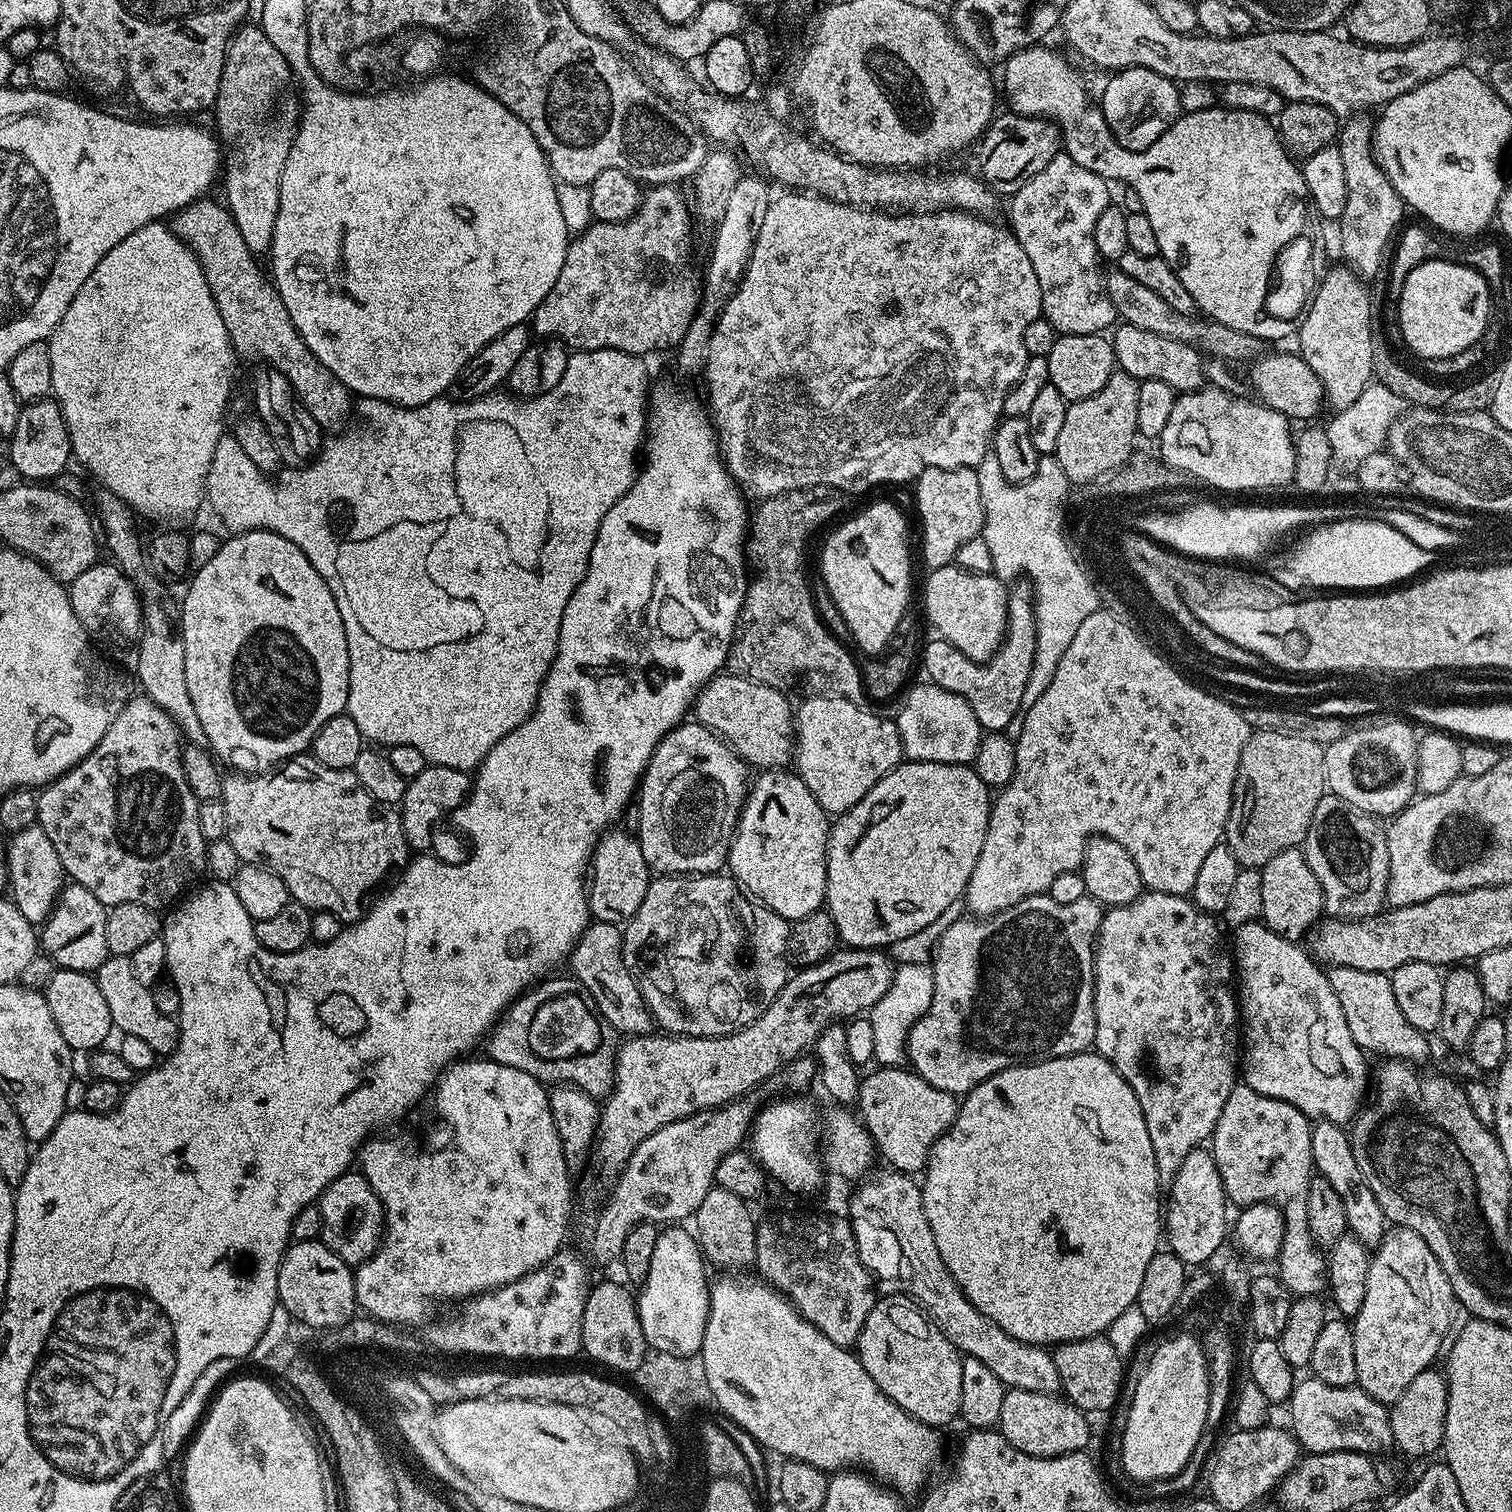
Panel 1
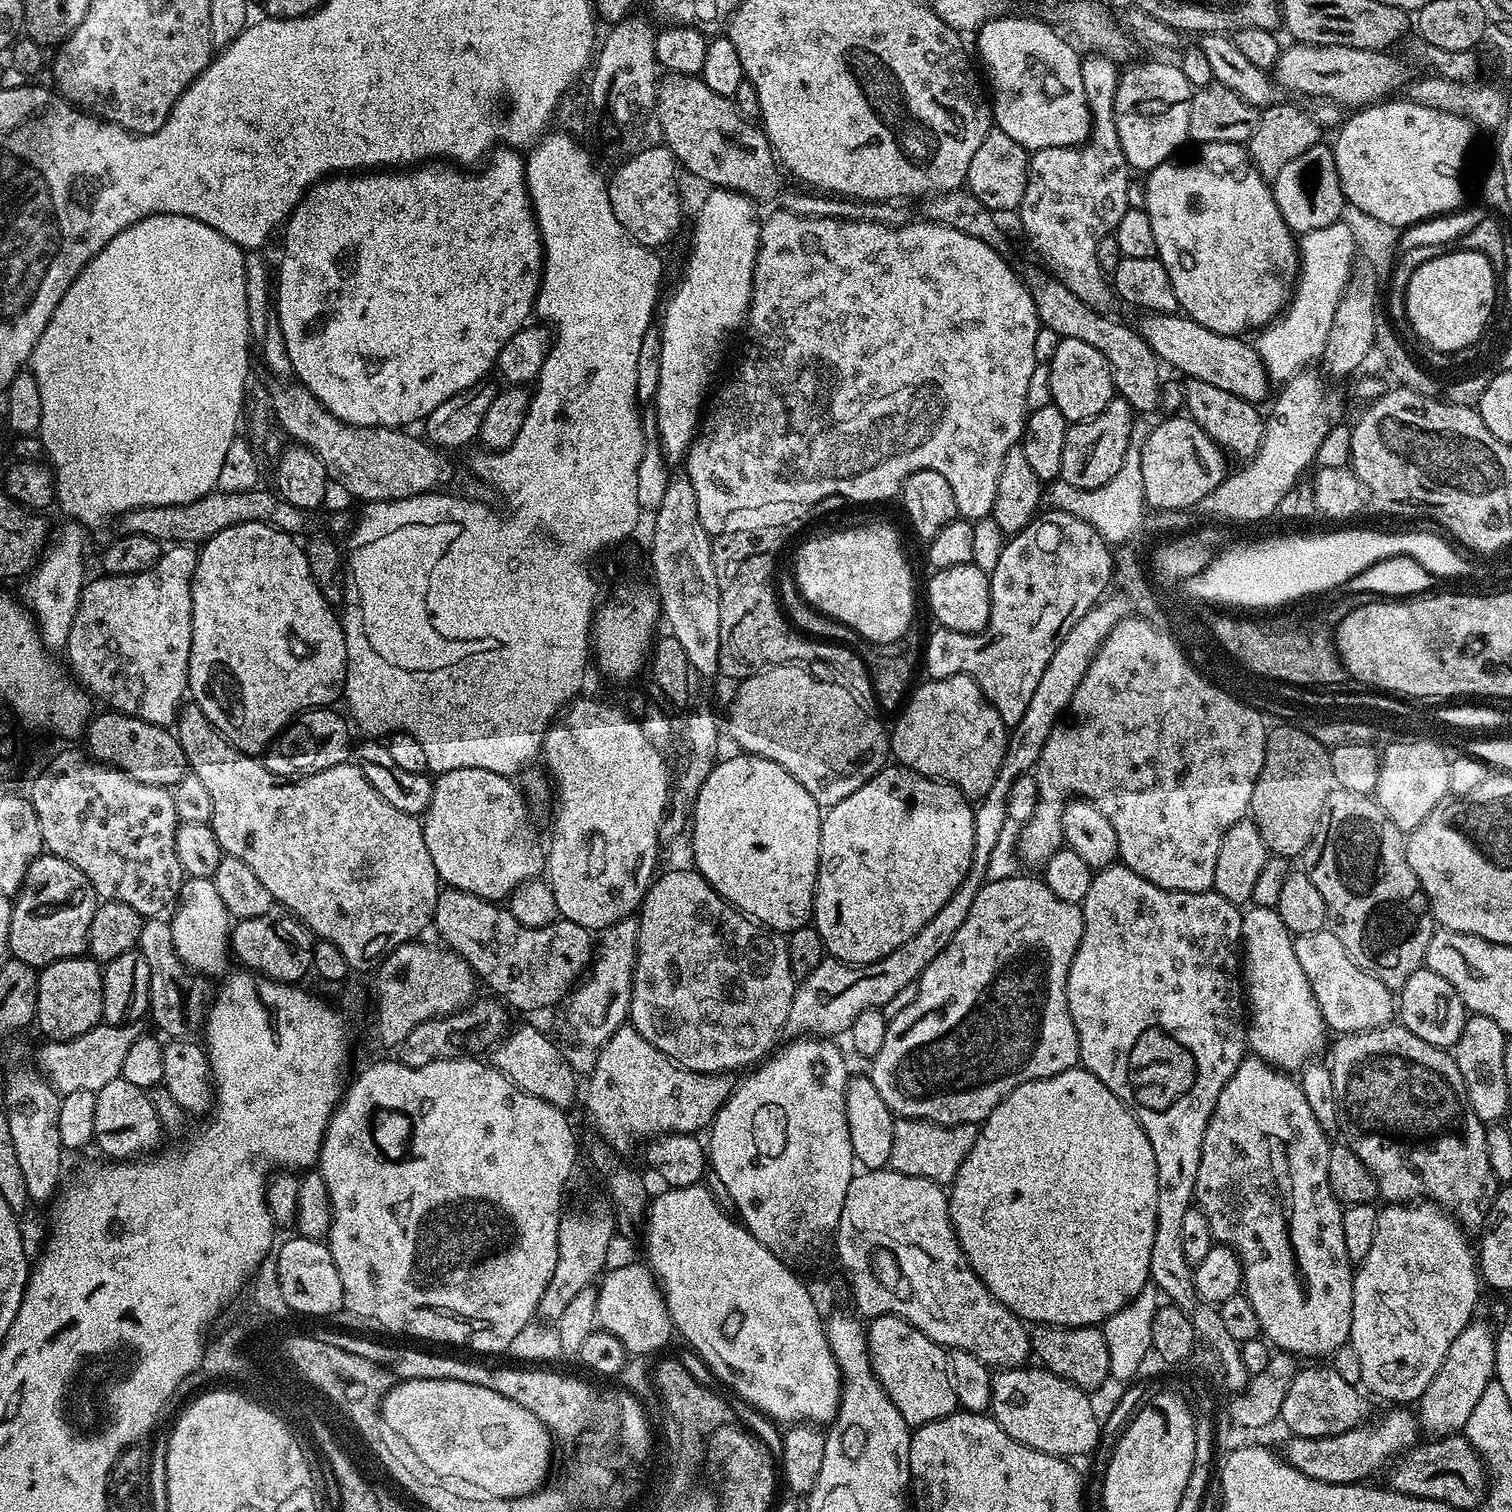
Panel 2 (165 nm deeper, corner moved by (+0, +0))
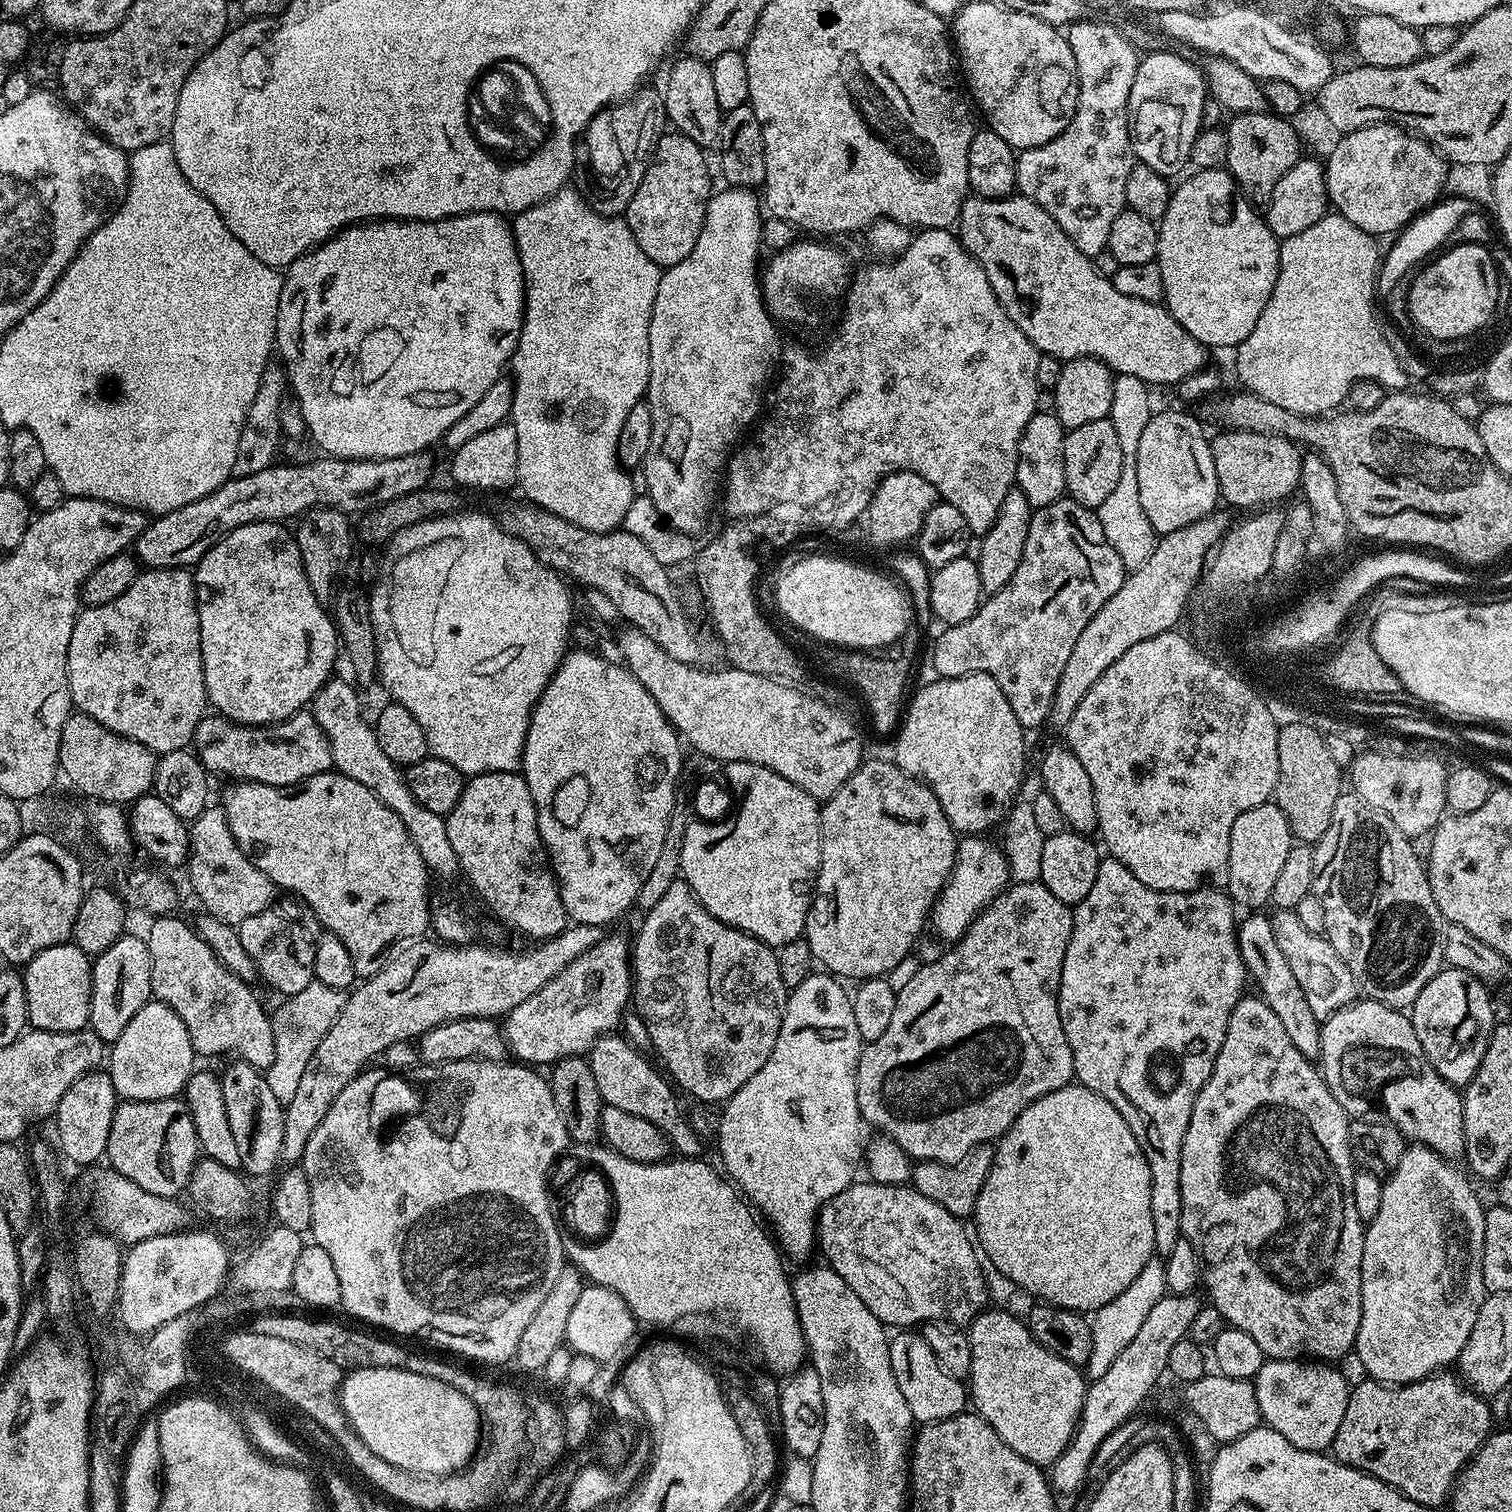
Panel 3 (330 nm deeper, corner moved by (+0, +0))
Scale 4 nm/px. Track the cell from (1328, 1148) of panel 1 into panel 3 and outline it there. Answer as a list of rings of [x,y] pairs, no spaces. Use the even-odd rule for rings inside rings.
[[[1248,914],[1248,916],[1239,921],[1236,929],[1236,941],[1238,942],[1238,950],[1242,954],[1242,962],[1244,963],[1245,973],[1257,984],[1258,995],[1260,999],[1266,1002],[1266,1006],[1270,1006],[1270,1010],[1274,1010],[1274,1015],[1282,1021],[1282,1027],[1286,1029],[1286,1034],[1290,1038],[1290,1042],[1294,1042],[1294,1046],[1298,1048],[1306,1057],[1306,1059],[1315,1061],[1320,1055],[1320,1026],[1321,1021],[1314,1014],[1314,1010],[1310,1010],[1310,1002],[1306,1002],[1306,994],[1302,994],[1302,985],[1298,982],[1298,978],[1294,978],[1294,970],[1290,970],[1290,962],[1286,962],[1282,950],[1278,950],[1278,942],[1274,942],[1274,930],[1272,929],[1271,919],[1264,914]]]

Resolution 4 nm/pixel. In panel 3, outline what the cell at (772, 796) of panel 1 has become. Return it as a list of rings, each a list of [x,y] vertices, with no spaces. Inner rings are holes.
[[[730,760],[723,768],[723,779],[738,803],[730,818],[716,823],[692,819],[682,839],[682,879],[700,905],[723,924],[748,932],[769,946],[801,939],[816,887],[816,875],[820,872],[821,805],[806,794],[806,790],[794,786],[794,782],[766,766]]]

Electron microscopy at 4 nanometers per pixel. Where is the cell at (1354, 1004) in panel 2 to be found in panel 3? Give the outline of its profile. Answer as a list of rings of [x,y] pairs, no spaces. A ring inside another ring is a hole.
[[[1276,910],[1270,919],[1274,930],[1274,942],[1278,942],[1278,950],[1282,950],[1286,962],[1290,962],[1290,970],[1294,970],[1294,978],[1302,985],[1302,994],[1306,994],[1306,1002],[1310,1002],[1310,1010],[1321,1022],[1342,1010],[1347,1004],[1357,999],[1358,989],[1352,971],[1338,958],[1334,946],[1321,933],[1311,932],[1298,922],[1295,911]]]

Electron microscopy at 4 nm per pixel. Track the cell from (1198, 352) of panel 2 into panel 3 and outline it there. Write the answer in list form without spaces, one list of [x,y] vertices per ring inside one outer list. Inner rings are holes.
[[[1013,194],[1011,196],[1004,196],[1000,200],[991,200],[985,196],[969,195],[965,199],[962,210],[960,211],[958,235],[960,237],[960,245],[979,262],[982,270],[986,270],[986,278],[990,278],[990,286],[994,290],[998,302],[1006,310],[1008,317],[1016,323],[1018,330],[1022,330],[1022,334],[1026,334],[1026,338],[1036,347],[1037,352],[1058,358],[1061,362],[1073,360],[1074,358],[1092,356],[1095,360],[1100,360],[1103,364],[1107,364],[1113,373],[1142,378],[1144,383],[1149,386],[1155,386],[1155,384],[1179,385],[1180,381],[1185,380],[1187,376],[1199,372],[1205,367],[1204,355],[1206,355],[1206,349],[1204,345],[1199,344],[1169,314],[1167,307],[1163,303],[1151,304],[1150,302],[1142,302],[1138,298],[1126,298],[1126,294],[1114,290],[1111,279],[1098,274],[1098,270],[1092,264],[1092,257],[1082,254],[1082,250],[1078,250],[1074,246],[1074,242],[1070,242],[1066,230],[1062,230],[1062,226],[1058,226],[1058,222],[1054,222],[1054,218],[1050,214],[1046,214],[1046,210],[1042,210],[1042,206],[1038,206],[1038,202],[1034,202],[1028,196]]]

